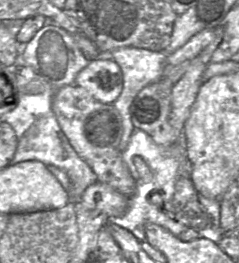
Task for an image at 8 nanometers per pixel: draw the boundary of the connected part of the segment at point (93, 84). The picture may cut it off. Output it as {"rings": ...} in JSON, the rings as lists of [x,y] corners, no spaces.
{"rings":[[[96,58],[77,74],[75,84],[97,101],[112,104],[122,91],[123,77],[114,59]]]}

